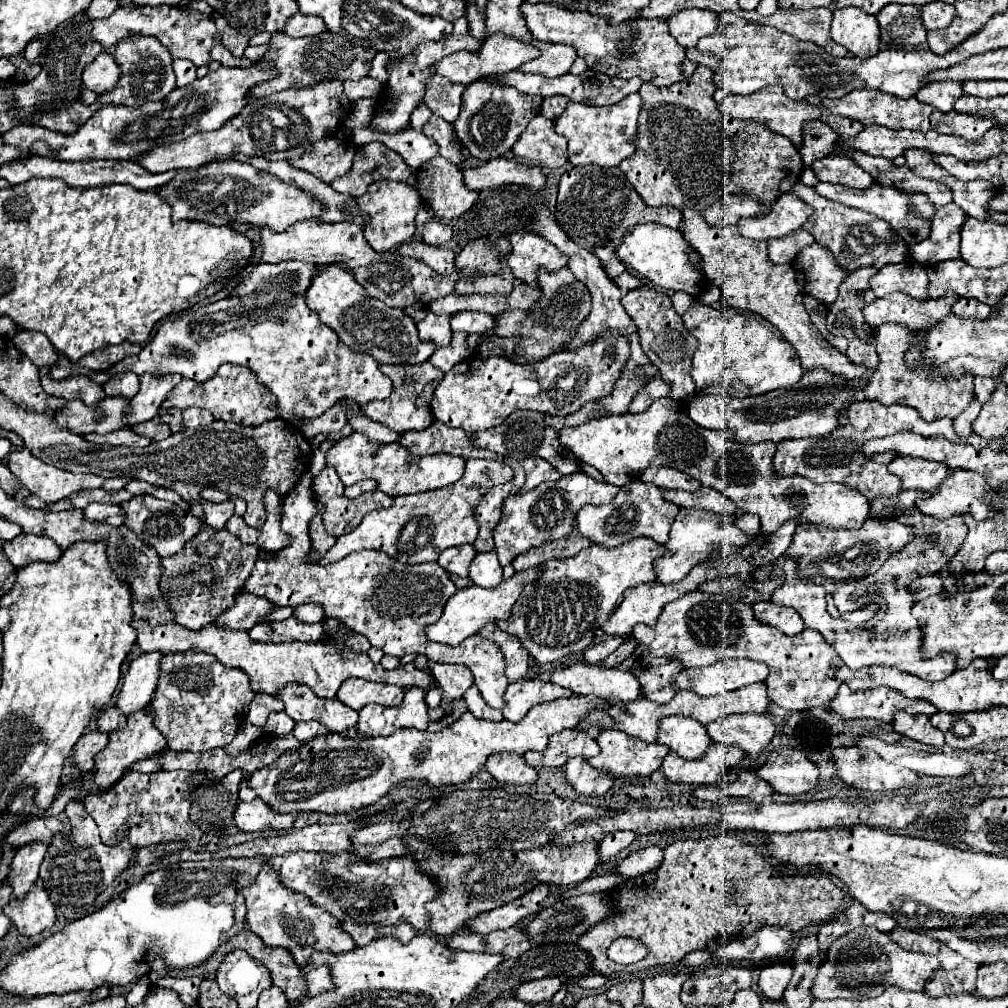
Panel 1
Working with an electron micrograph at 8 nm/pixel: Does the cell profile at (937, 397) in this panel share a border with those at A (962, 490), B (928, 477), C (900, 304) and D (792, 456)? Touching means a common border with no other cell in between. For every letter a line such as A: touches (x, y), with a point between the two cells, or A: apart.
A: apart
B: apart
C: touches (902, 325)
D: touches (910, 407)

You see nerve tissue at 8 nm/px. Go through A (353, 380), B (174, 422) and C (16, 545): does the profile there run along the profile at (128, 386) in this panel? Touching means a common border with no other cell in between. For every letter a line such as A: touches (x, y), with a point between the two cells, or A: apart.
A: touches (121, 373)
B: apart
C: apart

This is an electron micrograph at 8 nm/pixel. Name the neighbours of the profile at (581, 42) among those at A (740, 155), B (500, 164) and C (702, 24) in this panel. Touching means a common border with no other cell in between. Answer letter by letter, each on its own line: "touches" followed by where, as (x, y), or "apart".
A: touches (666, 86)
B: apart
C: touches (673, 37)

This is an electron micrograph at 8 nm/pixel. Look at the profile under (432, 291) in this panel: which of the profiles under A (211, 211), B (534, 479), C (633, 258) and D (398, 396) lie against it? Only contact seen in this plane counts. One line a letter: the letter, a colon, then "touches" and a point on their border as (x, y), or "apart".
A: touches (290, 226)
B: apart
C: apart
D: apart

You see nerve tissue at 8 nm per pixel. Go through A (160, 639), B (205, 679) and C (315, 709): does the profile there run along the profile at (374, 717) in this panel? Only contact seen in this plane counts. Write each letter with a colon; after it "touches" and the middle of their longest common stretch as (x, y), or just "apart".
A: touches (416, 686)
B: apart
C: touches (358, 719)

